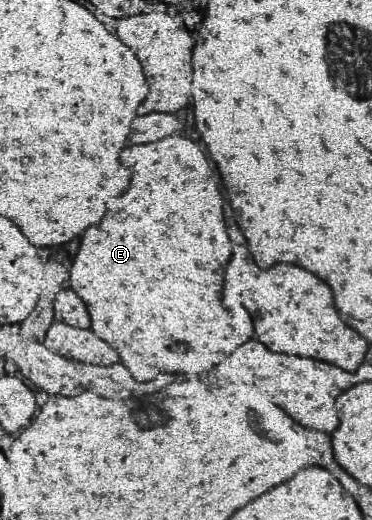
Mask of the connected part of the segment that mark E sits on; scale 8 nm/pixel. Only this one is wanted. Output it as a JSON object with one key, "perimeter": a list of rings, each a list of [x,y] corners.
{"perimeter":[[[169,136],[169,138],[159,140],[159,142],[129,146],[129,148],[123,150],[121,162],[133,172],[131,174],[131,188],[125,194],[109,200],[105,218],[99,224],[89,226],[85,230],[79,254],[77,254],[77,258],[74,259],[71,266],[70,287],[83,298],[83,302],[85,302],[89,314],[91,314],[91,320],[93,320],[93,332],[119,352],[121,362],[129,368],[129,372],[139,382],[151,380],[157,372],[177,372],[177,374],[203,372],[209,366],[219,364],[221,360],[225,360],[235,348],[239,348],[241,344],[245,344],[249,338],[255,336],[249,312],[237,302],[223,304],[225,268],[227,268],[227,264],[231,260],[231,254],[233,254],[233,244],[231,244],[229,234],[223,226],[223,206],[225,206],[223,196],[221,196],[218,185],[212,178],[211,168],[207,164],[203,152],[191,140],[185,140],[181,136]]]}

